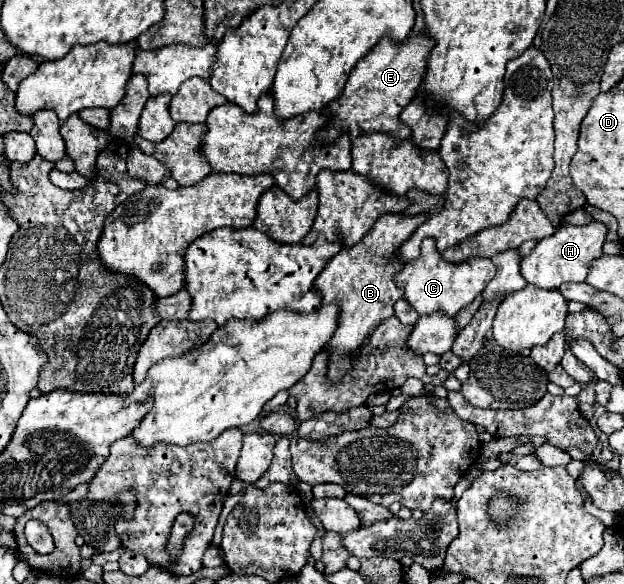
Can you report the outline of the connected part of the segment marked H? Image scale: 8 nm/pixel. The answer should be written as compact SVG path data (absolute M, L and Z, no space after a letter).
M592 221L582 227L564 223L552 237L538 241L532 253L520 261L520 273L528 283L542 289L558 289L562 283L568 283L568 281L580 283L586 279L590 263L604 255L602 245L606 241L606 233L608 229L598 221Z

